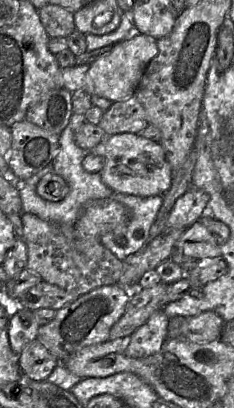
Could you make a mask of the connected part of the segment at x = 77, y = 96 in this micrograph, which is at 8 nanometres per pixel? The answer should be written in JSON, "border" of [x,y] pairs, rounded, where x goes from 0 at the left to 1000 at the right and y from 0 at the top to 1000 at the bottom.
{"border":[[[624,86],[573,88],[496,105],[466,127],[415,142],[385,157],[363,216],[333,228],[312,228],[308,275],[363,282],[397,257],[397,238],[440,238],[474,250],[496,250],[577,233],[620,167],[675,132],[671,98]]]}

